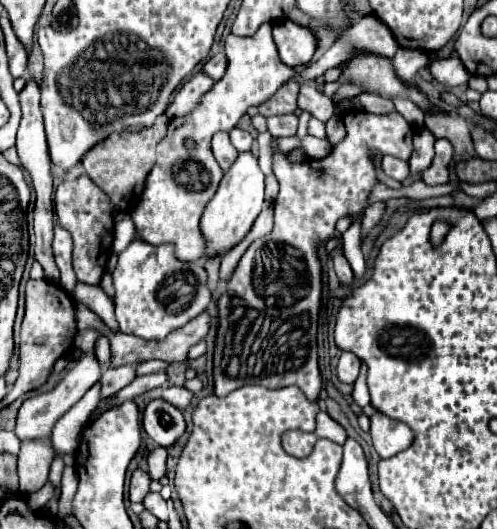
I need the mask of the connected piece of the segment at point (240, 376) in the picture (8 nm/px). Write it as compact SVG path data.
M350 110L350 112L344 112L342 116L342 122L346 126L346 138L332 146L332 152L322 158L322 160L306 160L302 164L292 164L288 160L288 152L282 152L278 150L276 146L276 138L272 138L270 142L270 148L272 148L272 172L274 176L278 178L280 182L280 194L278 198L274 200L274 228L270 234L254 240L248 250L244 252L244 256L240 258L228 286L226 286L226 294L218 298L218 332L216 332L216 344L214 344L214 394L216 396L228 396L232 390L236 388L242 388L246 384L258 384L258 386L264 386L264 388L270 388L270 390L276 390L276 388L284 388L284 386L298 386L306 398L310 402L314 402L314 368L318 370L318 356L316 356L316 328L318 328L318 310L320 310L320 292L322 292L322 272L320 272L320 260L318 260L318 242L324 242L329 234L335 231L335 223L340 220L342 216L350 216L350 214L356 214L356 212L362 212L366 208L366 200L368 200L368 194L370 190L374 188L374 184L378 184L378 178L376 178L376 168L371 159L371 151L379 151L381 154L392 154L400 160L408 160L410 154L412 154L412 136L414 136L414 130L412 126L404 120L404 116L400 116L398 112L390 112L390 114L370 114L370 112L364 112L364 110Z

